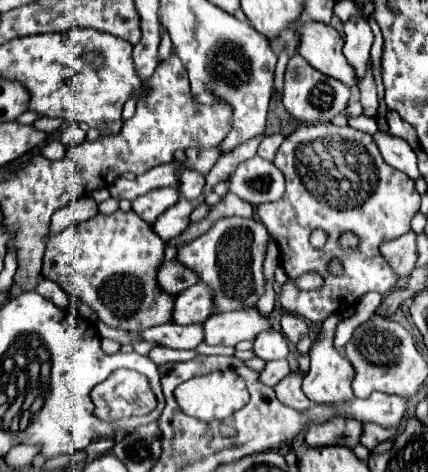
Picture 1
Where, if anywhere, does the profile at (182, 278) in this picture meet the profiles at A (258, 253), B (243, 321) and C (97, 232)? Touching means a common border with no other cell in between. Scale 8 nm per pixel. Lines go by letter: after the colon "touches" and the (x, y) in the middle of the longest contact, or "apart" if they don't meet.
A: touches (188, 268)
B: apart
C: touches (158, 285)

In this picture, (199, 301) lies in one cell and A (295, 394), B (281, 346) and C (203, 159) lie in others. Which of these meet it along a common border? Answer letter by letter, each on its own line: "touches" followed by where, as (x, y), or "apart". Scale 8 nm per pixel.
A: apart
B: apart
C: apart

